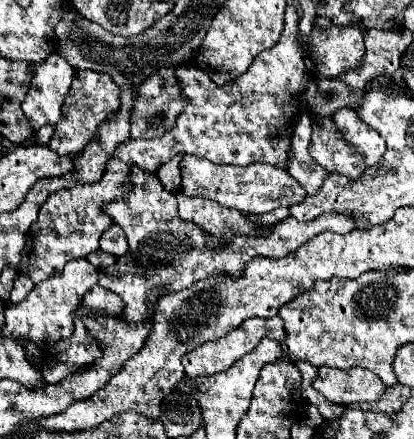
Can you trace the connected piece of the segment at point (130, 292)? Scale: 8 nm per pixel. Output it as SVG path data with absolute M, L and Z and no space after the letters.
M141 168L131 170L131 190L123 198L105 204L103 212L109 214L113 222L123 228L129 242L129 252L117 258L111 268L103 270L99 284L117 292L125 300L123 318L129 322L141 322L147 318L145 298L147 290L153 286L169 286L171 292L177 292L217 272L239 278L243 274L245 264L255 256L283 258L289 252L295 252L307 240L311 240L311 236L317 236L325 230L337 234L347 234L355 230L355 224L351 224L347 216L339 216L337 212L325 212L323 216L317 216L311 222L297 222L293 216L289 216L283 222L273 224L269 228L269 234L235 236L231 244L223 244L223 240L219 240L217 248L207 248L205 232L199 230L197 224L191 224L191 220L179 218L175 194L163 188L157 174L143 172Z

